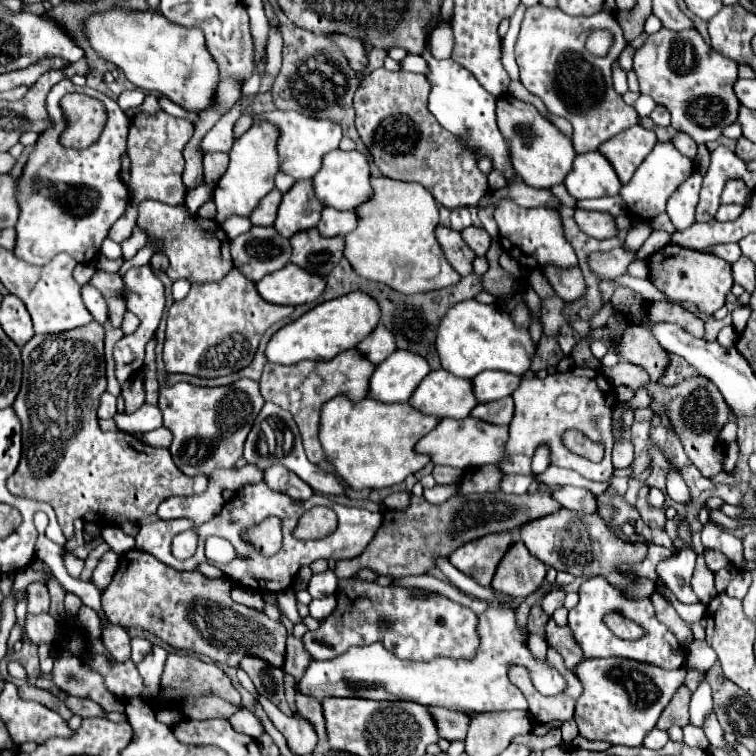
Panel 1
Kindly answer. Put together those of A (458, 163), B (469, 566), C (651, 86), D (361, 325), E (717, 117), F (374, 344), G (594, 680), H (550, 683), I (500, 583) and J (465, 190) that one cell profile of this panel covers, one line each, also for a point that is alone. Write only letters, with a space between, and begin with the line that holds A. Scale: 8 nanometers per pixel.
A J
B
C E
D
F
G
H
I

